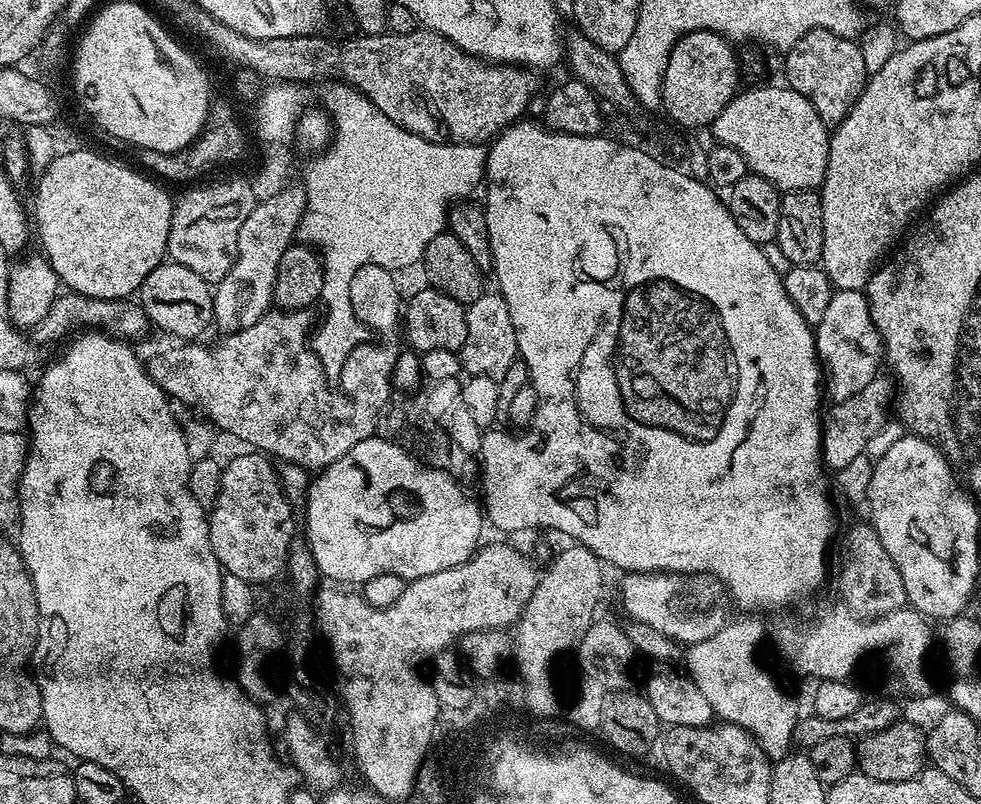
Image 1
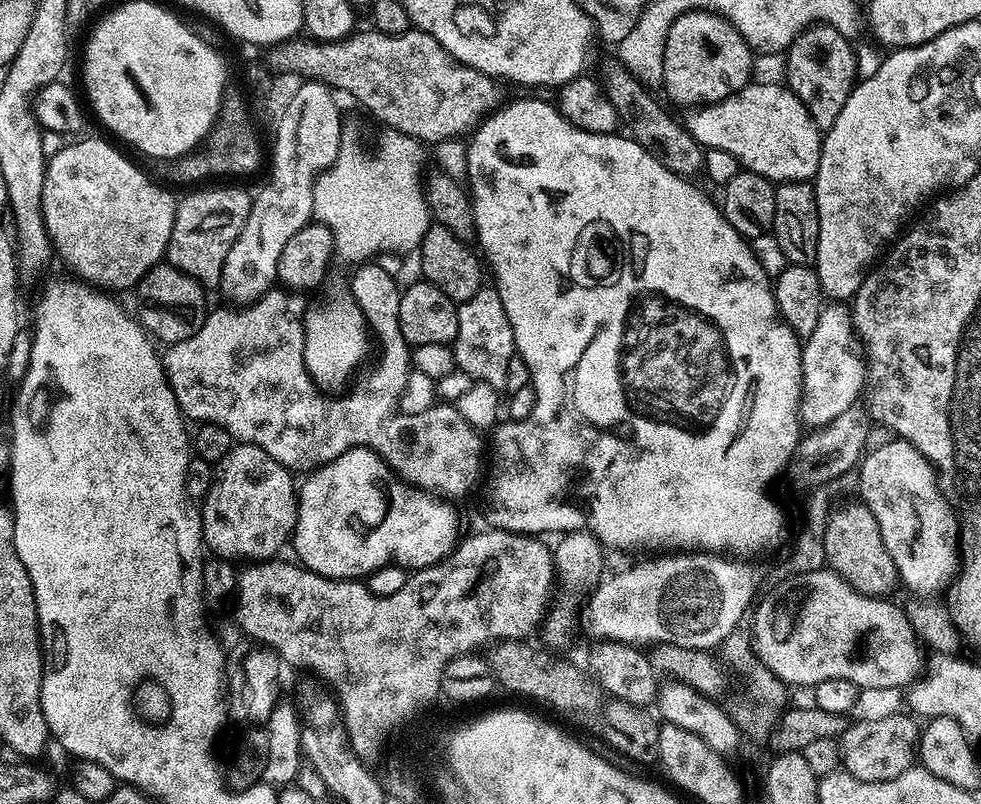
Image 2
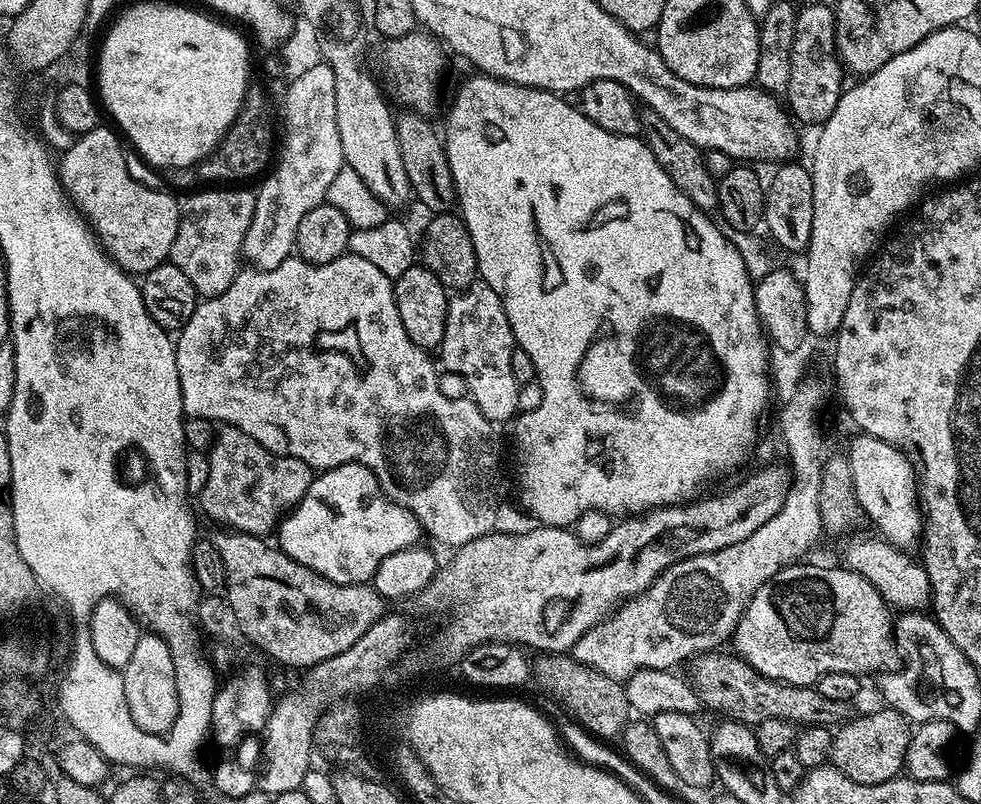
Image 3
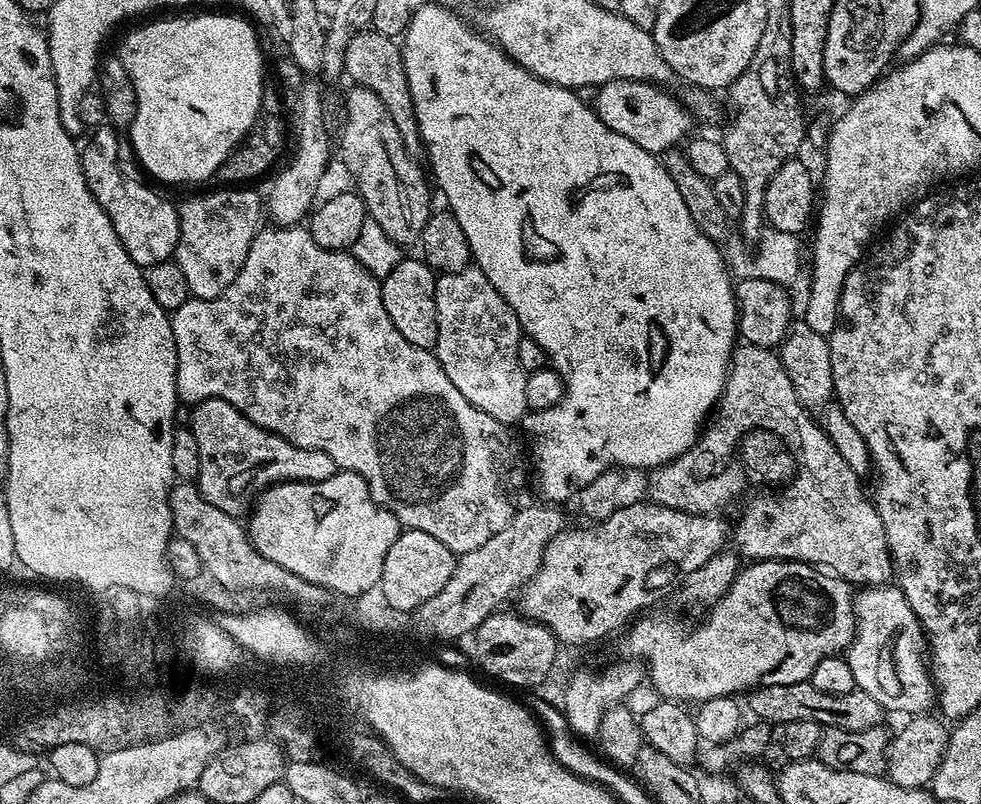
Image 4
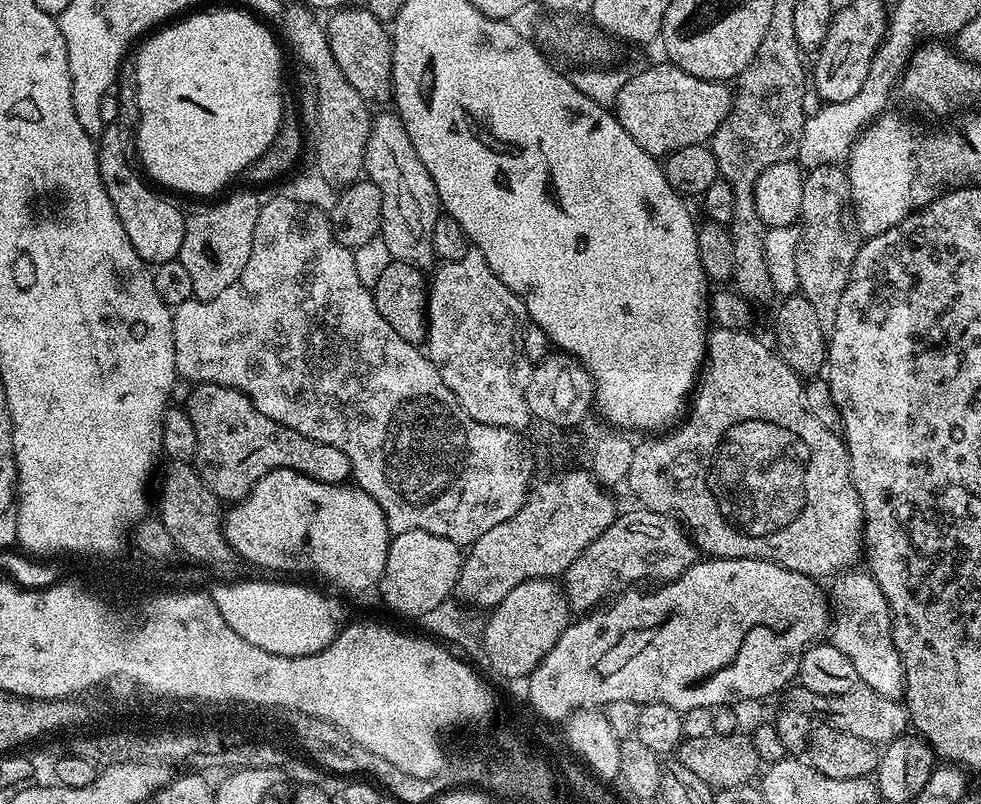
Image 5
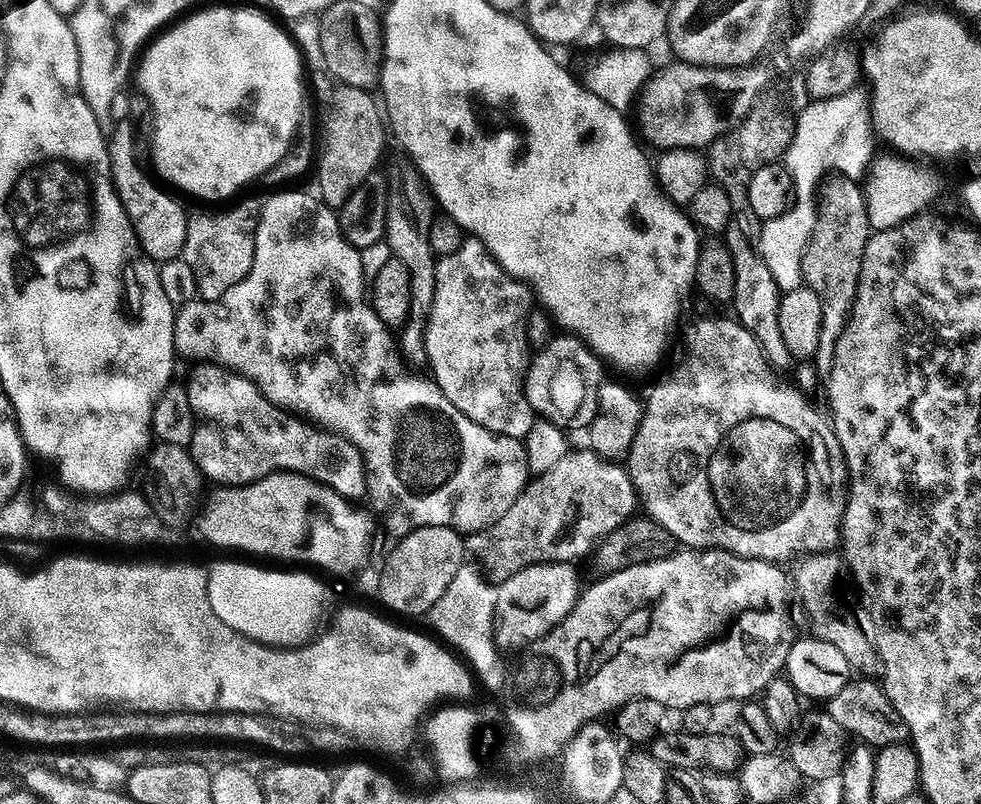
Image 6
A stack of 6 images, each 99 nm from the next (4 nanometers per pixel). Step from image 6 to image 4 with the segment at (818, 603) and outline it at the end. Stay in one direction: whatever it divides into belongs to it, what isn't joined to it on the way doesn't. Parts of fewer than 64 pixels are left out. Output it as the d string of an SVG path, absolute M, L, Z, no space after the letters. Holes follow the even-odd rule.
M877 584L875 586L864 586L855 593L854 599L856 601L856 636L852 640L852 645L849 646L846 659L850 666L850 671L854 673L854 682L857 689L866 694L870 694L870 698L874 698L874 702L878 702L884 707L885 713L892 714L892 712L908 712L907 714L924 714L929 711L928 708L937 703L938 689L932 682L932 673L930 671L929 661L926 659L926 637L924 635L924 628L920 625L919 618L914 614L914 610L910 610L910 602L906 602L906 594L898 586L889 586L888 584Z

